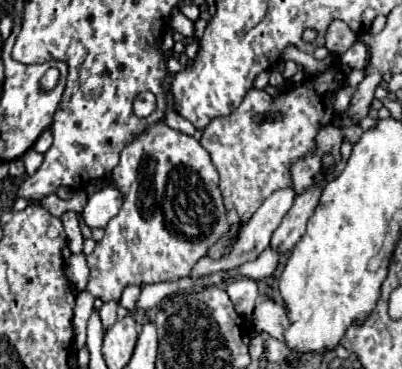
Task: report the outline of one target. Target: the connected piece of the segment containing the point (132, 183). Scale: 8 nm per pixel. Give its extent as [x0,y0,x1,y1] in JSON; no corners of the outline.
[86,120,230,302]

